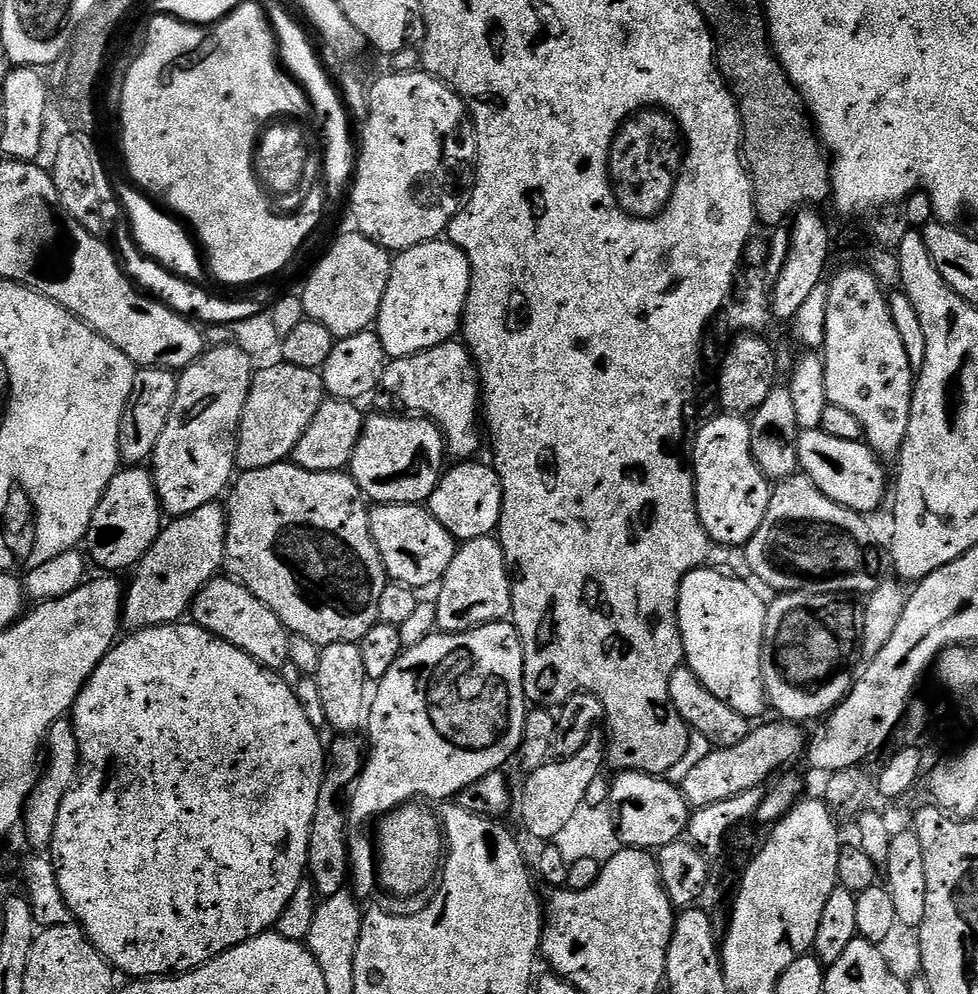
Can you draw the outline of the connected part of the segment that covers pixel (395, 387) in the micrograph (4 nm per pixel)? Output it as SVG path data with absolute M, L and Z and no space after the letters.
M463 343L439 344L413 356L389 359L375 400L381 413L415 414L425 420L433 420L444 433L447 455L456 456L452 458L457 461L471 461L475 457L472 455L480 448L482 385L472 355Z

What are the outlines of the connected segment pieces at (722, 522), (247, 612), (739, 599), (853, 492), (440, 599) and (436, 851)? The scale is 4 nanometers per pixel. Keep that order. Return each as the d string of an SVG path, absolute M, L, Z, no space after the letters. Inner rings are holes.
M719 414L696 436L696 445L692 448L690 464L696 478L696 505L698 518L706 530L709 541L713 545L744 548L754 538L758 526L766 518L766 510L770 506L772 488L767 476L762 474L758 462L752 453L750 444L751 423L740 414Z
M231 578L211 580L196 595L190 616L199 628L238 646L238 650L250 654L250 658L266 668L279 670L282 662L288 660L288 629L262 601L250 594L248 588Z
M696 568L680 583L676 607L686 667L698 674L702 686L714 698L722 698L738 714L749 718L762 715L764 708L766 712L762 650L768 604L752 586L724 570Z
M820 427L801 431L796 438L799 471L808 476L826 498L846 506L861 514L876 512L884 495L890 492L890 476L884 473L881 457L877 456L867 443L855 440L846 442L846 438L833 438Z
M483 536L463 541L456 549L450 570L440 579L440 593L434 596L437 608L436 627L441 632L468 632L471 628L481 628L484 624L498 624L512 615L512 577L508 574L508 564L504 561L504 551L499 539Z
M416 802L387 812L376 824L377 879L382 888L398 896L414 896L433 885L441 867L446 842L439 817Z

